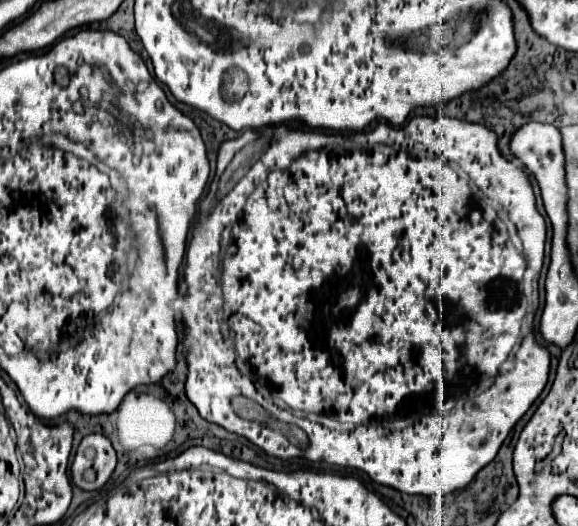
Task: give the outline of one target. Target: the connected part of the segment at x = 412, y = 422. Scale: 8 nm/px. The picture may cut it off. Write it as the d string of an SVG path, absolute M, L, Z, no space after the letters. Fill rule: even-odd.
M416 115L416 117L412 117L412 121L408 121L408 123L406 123L406 125L404 125L404 127L392 127L392 125L386 125L386 123L380 123L380 125L376 125L376 127L374 127L374 131L370 131L370 133L358 133L358 135L356 135L356 133L352 133L352 135L324 135L324 133L322 133L322 135L318 135L318 139L320 139L320 149L310 149L310 151L306 151L306 153L302 153L302 155L300 155L300 157L296 157L296 159L294 159L294 161L290 161L290 165L288 165L288 167L284 167L284 169L276 169L276 167L278 167L278 165L282 165L282 137L284 137L284 141L288 141L288 143L296 143L296 145L298 145L298 141L300 141L300 139L304 139L304 141L306 141L306 137L308 137L308 135L310 135L310 137L312 137L312 135L316 135L316 133L310 133L310 131L294 131L294 129L286 129L286 127L284 127L284 125L278 125L278 127L282 127L282 131L276 131L276 135L274 135L274 131L266 131L266 129L258 129L258 131L252 131L252 129L248 129L248 131L244 131L244 135L240 135L240 137L236 137L236 139L228 139L228 141L222 141L222 143L220 143L220 149L218 149L218 159L216 159L216 165L218 165L218 167L216 167L216 177L214 177L214 181L212 181L212 185L210 185L210 191L208 191L208 195L206 195L206 197L204 197L204 198L202 198L202 199L201 199L201 200L200 200L200 211L206 211L206 209L208 209L208 212L207 212L207 213L202 213L202 214L200 214L200 215L199 215L199 216L198 216L198 226L194 226L194 230L193 230L193 234L192 234L192 238L191 238L191 240L190 240L190 241L189 241L189 244L188 244L188 250L186 250L186 255L188 255L188 253L190 253L190 255L192 255L192 251L194 251L194 249L192 249L192 247L196 247L196 249L200 249L200 247L210 247L210 243L212 243L212 245L214 245L214 247L216 247L216 249L218 249L218 255L220 255L220 253L221 253L221 250L222 250L222 249L221 249L221 234L222 234L222 232L223 232L223 230L224 230L224 228L225 228L225 227L226 227L226 225L236 225L236 223L238 223L238 217L240 217L240 223L238 223L238 225L236 225L236 229L234 229L234 239L232 239L232 243L230 243L230 245L228 245L228 247L226 247L226 251L224 251L224 255L222 255L222 277L220 277L220 283L222 283L222 323L220 323L220 325L224 325L224 327L228 327L228 329L230 329L230 335L228 335L228 337L226 337L226 341L228 341L228 343L232 343L232 345L234 345L234 347L232 347L232 345L228 345L228 343L226 343L226 341L224 341L224 337L222 337L222 333L220 333L220 331L218 331L218 327L216 327L216 325L214 325L214 323L198 323L198 321L200 321L200 317L202 317L202 315L206 315L206 313L202 313L202 307L200 307L200 309L198 309L198 311L190 311L190 309L192 309L192 305L190 305L190 291L188 291L188 295L186 295L186 297L182 297L182 299L180 299L180 301L178 301L178 311L180 311L180 319L182 319L182 320L181 320L181 322L182 322L182 323L183 323L183 324L184 324L184 325L185 325L185 327L186 327L186 333L187 333L187 336L186 336L186 339L185 339L185 341L184 341L184 344L185 344L185 347L186 347L186 349L187 349L187 357L186 357L186 359L188 359L188 377L186 377L186 385L184 385L184 391L186 391L186 397L188 397L188 399L190 399L190 403L194 403L194 405L196 405L196 409L198 409L198 413L200 413L200 415L202 415L202 417L204 417L204 419L206 419L206 421L210 421L210 423L216 423L216 425L220 425L220 427L224 427L224 429L226 429L226 431L230 431L230 433L236 433L236 435L242 435L242 437L246 437L246 439L248 439L248 441L250 441L250 443L254 443L254 445L256 445L256 447L260 447L260 449L262 449L262 451L264 451L264 453L266 453L266 455L270 455L270 457L278 457L278 459L282 459L282 461L286 461L286 459L292 459L292 457L304 457L304 459L308 459L308 461L324 461L324 463L330 463L330 465L340 465L340 467L352 467L352 469L362 469L362 471L366 471L366 473L368 473L368 475L370 475L370 477L372 477L372 479L374 479L374 481L376 481L376 483L380 483L380 485L386 485L386 487L392 487L392 489L396 489L396 491L400 491L400 493L408 493L408 495L426 495L426 497L446 497L446 495L450 495L450 493L454 493L454 491L458 491L458 489L464 489L464 487L466 487L466 485L468 485L468 483L470 483L470 481L472 481L472 479L474 479L474 477L476 477L476 473L478 473L478 471L480 471L480 469L482 469L482 467L486 467L486 465L488 465L488 463L490 463L490 461L492 461L492 459L494 459L494 457L496 457L496 453L498 453L498 449L500 449L500 447L502 447L502 443L504 443L504 441L506 441L506 437L508 437L508 433L510 433L510 431L512 431L512 427L514 427L514 425L516 425L516 423L518 423L518 419L520 419L520 417L522 417L522 415L524 415L524 413L526 413L526 411L527 411L527 410L528 410L528 409L530 409L530 406L531 406L531 405L532 405L532 404L533 404L533 402L534 402L534 401L536 401L536 398L537 398L537 397L538 397L538 396L539 396L539 395L540 395L540 393L542 393L542 389L544 389L544 385L546 385L546 381L548 381L548 373L550 373L550 349L548 349L548 347L547 347L547 345L546 345L546 344L539 344L539 343L538 343L538 342L537 342L537 340L536 340L536 339L535 339L535 337L534 337L534 335L533 335L533 334L532 334L532 333L530 333L530 334L528 334L528 335L527 335L527 336L526 336L526 337L525 337L525 338L524 338L524 339L523 339L523 341L522 341L522 333L520 333L520 325L522 325L522 319L524 319L524 315L526 315L526 297L524 297L524 295L522 295L522 293L520 293L520 289L518 289L518 285L520 285L520 279L522 279L522 275L524 275L524 271L526 271L526 265L527 265L527 267L528 267L528 268L532 268L532 269L534 269L534 270L535 270L535 271L540 271L540 270L541 270L541 268L542 268L542 265L543 265L543 261L544 261L544 247L545 247L545 243L546 243L546 223L544 223L544 217L542 217L542 215L540 215L540 213L538 213L538 209L536 209L536 199L534 199L534 191L532 191L532 185L530 185L530 177L528 177L528 173L526 173L526 171L524 171L524 169L522 169L522 167L516 167L516 165L514 165L514 163L510 163L510 161L508 161L508 159L506 159L506 157L502 157L502 155L500 155L500 149L498 149L498 135L496 135L496 133L494 133L494 131L492 131L492 129L484 129L484 125L478 125L478 123L470 123L470 121L462 121L462 119L452 119L452 117L446 117L446 115L438 115L438 117L426 117L426 115ZM262 131L264 131L264 133L270 133L270 147L268 147L268 151L266 151L266 153L264 153L264 155L262 155L262 157L260 157L260 161L258 161L258 163L254 163L254 167L252 167L252 169L254 169L254 171L250 171L250 173L248 173L248 175L246 175L246 177L244 177L244 179L242 179L242 181L240 181L240 183L238 183L238 189L232 189L232 191L230 191L230 193L228 193L228 195L226 195L226 197L224 197L224 199L222 199L222 201L218 201L218 203L216 203L216 205L214 205L214 199L216 199L216 191L218 191L218 187L216 187L216 183L218 183L218 179L220 179L220 175L222 175L222 171L224 171L224 169L226 169L226 165L228 165L228 163L230 163L230 161L232 161L232 157L234 157L234 153L236 153L236 151L240 151L240 149L242 149L242 147L244 147L244 145L246 145L246 143L250 143L250 141L256 141L256 139L258 139L258 137L264 137L264 133L262 133ZM464 173L468 173L468 177L470 177L470 179L474 179L474 181L476 181L476 185L478 185L478 187L480 187L480 189L482 189L482 191L484 191L484 195L488 195L488 197L492 197L492 199L500 199L500 203L502 203L502 207L504 207L504 211L506 211L506 213L508 213L508 217L510 217L510 219L512 219L512 223L514 223L514 225L516 225L516 229L518 229L518 235L520 235L520 239L522 239L522 241L524 241L524 257L522 257L522 255L520 255L520 253L518 253L518 251L516 251L516 247L514 247L514 245L512 245L512 243L510 243L510 239L508 239L508 235L498 235L498 233L494 233L494 227L492 227L492 225L490 225L490 223L492 223L492 221L494 221L494 217L496 217L496 213L494 213L494 209L490 209L490 207L488 207L488 205L486 205L486 203L482 203L482 201L480 201L480 199L476 199L476 197L474 197L474 195L472 195L472 193L470 193L470 187L468 187L468 179L466 179L466 177L464 177ZM308 233L310 233L310 235L314 235L314 243L316 243L316 249L322 249L322 253L324 253L324 257L320 257L320 259L316 259L316 263L318 263L318 265L302 265L302 259L300 259L300 257L302 257L302 251L300 251L300 249L302 249L302 247L300 247L300 243L302 243L302 245L304 245L304 243L308 243L308 239L310 239L310 235L308 235ZM442 277L444 277L444 311L442 311L442 303L440 303L440 283L442 283ZM518 341L522 341L522 343L521 343L521 345L520 345L520 347L519 347L519 349L518 349L518 353L516 353L516 367L514 367L514 369L512 369L512 371L510 371L510 373L502 373L502 375L500 375L500 377L498 377L498 379L496 379L496 383L494 383L494 385L492 385L492 387L490 387L490 389L488 389L488 391L484 391L484 392L483 392L483 393L482 393L482 394L479 394L479 395L478 395L478 396L468 396L468 397L467 397L467 399L466 399L466 401L467 401L467 402L466 402L466 403L468 403L468 405L466 405L466 407L462 407L462 409L458 409L458 407L456 407L456 405L458 405L458 399L462 399L462 397L464 397L464 395L466 395L466 393L474 393L474 391L476 391L476 387L474 387L474 385L476 385L476 381L478 381L478 377L480 377L480 375L484 375L484 377L494 377L494 375L496 375L496 373L498 373L498 369L500 369L500 365L502 365L502 363L504 363L504 361L506 361L506 357L508 357L508 355L510 355L510 351L512 351L512 347L514 347L514 345L516 345L516 343L518 343ZM236 357L246 357L246 363L248 363L248 365L250 365L250 367L252 367L252 369L254 369L254 373L256 373L256 375L258 375L258 377L262 377L262 379L266 379L266 381L270 381L270 383L272 383L272 387L274 387L274 389L278 389L278 399L280 399L280 401L284 401L284 403L286 403L286 405L288 405L288 407L290 407L290 409L280 409L280 407L276 407L276 405L274 405L274 403L272 403L272 405L270 405L270 407L268 407L268 405L266 405L266 411L268 411L268 413L270 413L270 415L272 415L272 417L276 417L276 419L278 419L278 421L284 421L284 423L294 423L294 425L298 425L298 427L300 427L300 429L304 429L304 431L306 431L306 435L308 435L308 437L310 437L310 449L308 449L308 451L300 451L300 449L296 449L296 447L294 447L294 445L290 445L290 441L288 441L288 439L286 439L286 437L284 437L284 435L280 435L280 433L276 433L276 431L272 431L272 429L270 429L270 427L264 427L264 425L260 425L260 423L258 423L258 421L248 421L248 419L240 419L240 417L238 417L238 415L236 415L236 413L234 413L234 411L232 411L232 407L230 407L230 399L232 399L232 397L234 397L234 395L244 395L244 397L250 397L250 399L254 399L254 401L258 401L258 403L262 403L262 401L264 401L264 397L260 397L260 395L258 395L258 391L256 391L256 387L254 387L254 383L252 383L252 381L250 381L250 377L244 377L244 375L242 375L242 373L240 373L240 371L238 371L238 367L236 367L236 365L234 365L234 359L236 359ZM322 415L326 415L326 417L332 417L332 419L336 419L336 421L340 421L340 423L352 423L352 425L356 425L356 427L354 427L354 429L352 429L352 431L340 431L340 433L334 433L334 431L332 431L332 429L328 429L328 427L324 427L324 425L322 425L322 423L318 423L318 417L322 417Z

